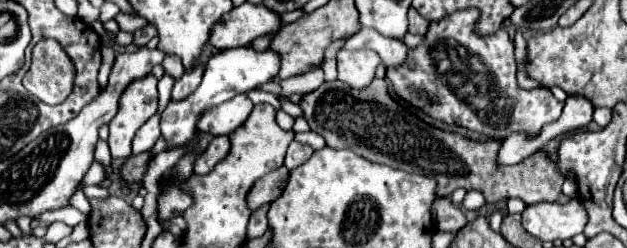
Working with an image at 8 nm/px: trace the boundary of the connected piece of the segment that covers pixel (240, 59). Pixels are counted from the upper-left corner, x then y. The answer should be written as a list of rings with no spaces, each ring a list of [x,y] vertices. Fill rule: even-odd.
[[[243,46],[243,48],[223,50],[215,56],[211,56],[205,66],[203,82],[199,84],[199,88],[181,102],[169,102],[169,106],[161,114],[161,136],[167,142],[165,150],[185,146],[191,140],[191,136],[195,134],[195,122],[199,122],[199,118],[205,110],[219,106],[237,94],[247,94],[249,90],[269,82],[277,72],[279,72],[279,56],[271,50],[255,52],[253,48]]]

